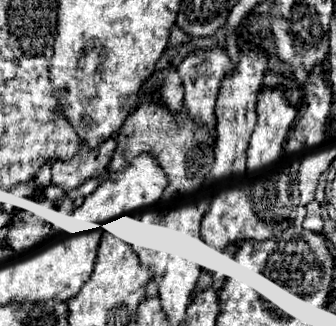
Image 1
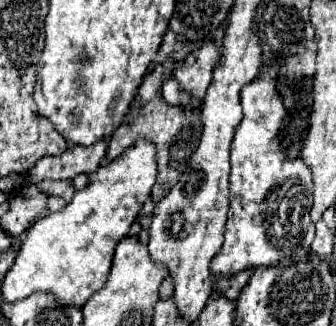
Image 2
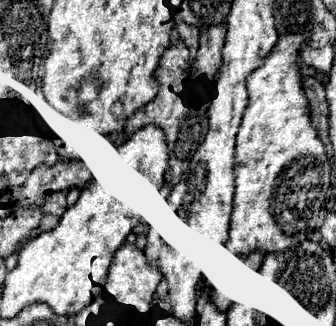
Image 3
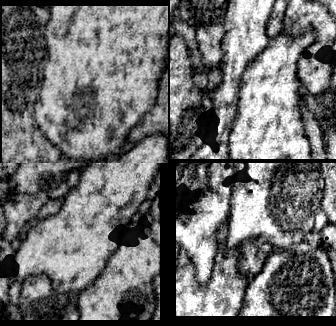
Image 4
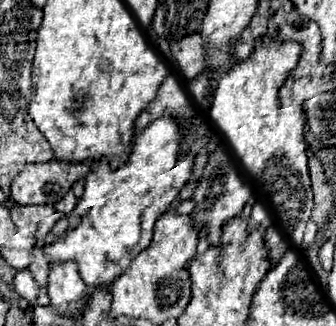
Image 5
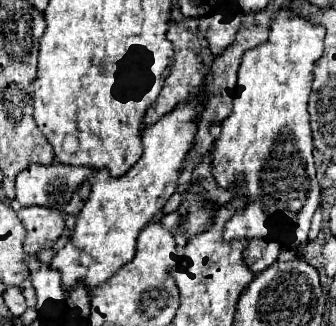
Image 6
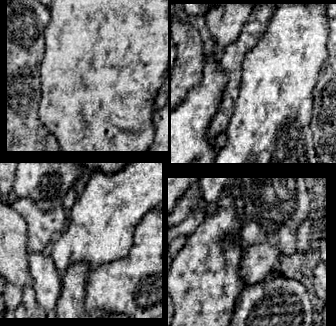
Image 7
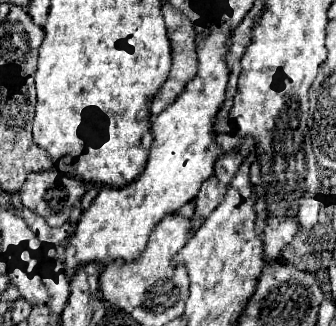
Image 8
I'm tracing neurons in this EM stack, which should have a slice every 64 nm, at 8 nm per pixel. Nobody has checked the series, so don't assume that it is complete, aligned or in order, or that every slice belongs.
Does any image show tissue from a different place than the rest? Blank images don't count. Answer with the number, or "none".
none

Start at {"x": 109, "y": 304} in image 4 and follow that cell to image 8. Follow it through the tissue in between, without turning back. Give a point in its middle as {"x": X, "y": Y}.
{"x": 153, "y": 291}

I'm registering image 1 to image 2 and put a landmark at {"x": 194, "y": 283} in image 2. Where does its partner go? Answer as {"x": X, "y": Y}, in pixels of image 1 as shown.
{"x": 182, "y": 271}

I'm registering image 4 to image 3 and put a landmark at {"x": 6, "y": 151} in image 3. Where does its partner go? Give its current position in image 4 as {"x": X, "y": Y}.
{"x": 12, "y": 150}

